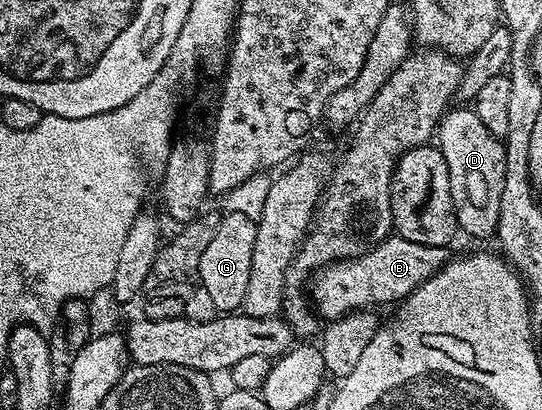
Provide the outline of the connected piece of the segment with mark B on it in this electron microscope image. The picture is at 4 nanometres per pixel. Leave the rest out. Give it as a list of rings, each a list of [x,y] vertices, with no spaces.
[[[392,234],[359,255],[339,259],[316,270],[309,283],[310,302],[314,310],[327,321],[340,319],[356,309],[378,308],[378,303],[398,304],[449,262],[447,253],[447,247],[417,245]]]

